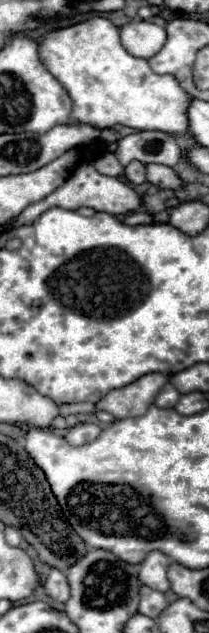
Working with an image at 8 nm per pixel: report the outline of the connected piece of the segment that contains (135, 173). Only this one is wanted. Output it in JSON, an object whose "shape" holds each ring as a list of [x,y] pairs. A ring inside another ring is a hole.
{"shape":[[[137,160],[131,162],[131,164],[125,168],[125,178],[127,178],[127,182],[131,182],[131,184],[143,184],[143,182],[145,182],[145,164],[139,164]]]}

